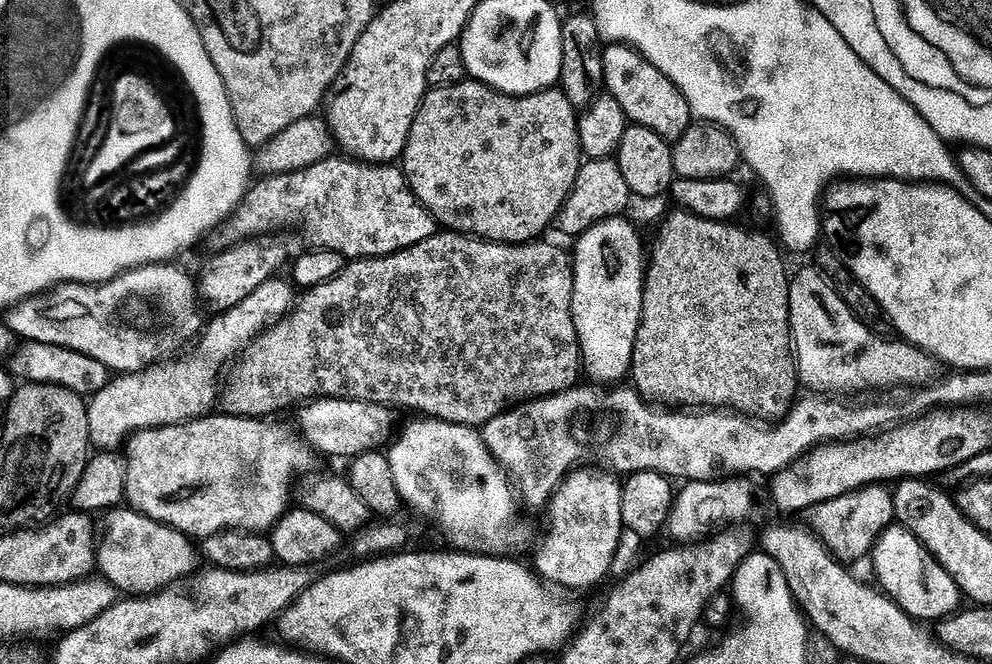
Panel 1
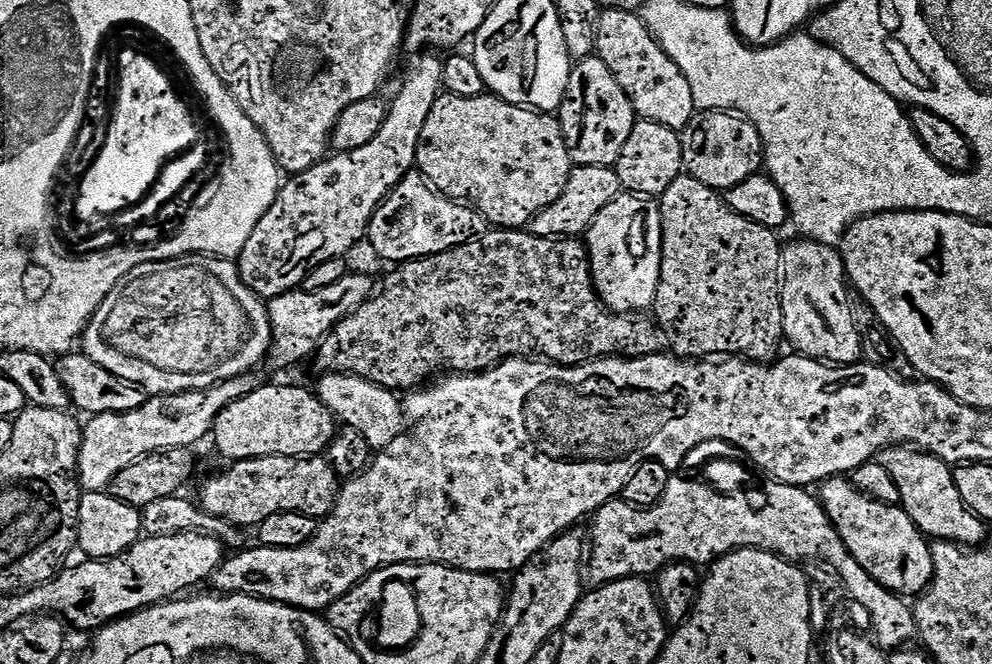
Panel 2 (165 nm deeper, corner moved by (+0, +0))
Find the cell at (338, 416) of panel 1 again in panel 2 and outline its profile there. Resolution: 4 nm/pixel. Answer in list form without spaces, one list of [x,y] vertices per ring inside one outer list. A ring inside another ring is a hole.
[[[272,384],[269,388],[266,386],[259,386],[254,389],[249,396],[244,396],[240,400],[236,400],[233,404],[225,406],[220,416],[216,420],[214,427],[214,439],[216,438],[216,448],[225,456],[225,461],[235,462],[238,460],[253,460],[259,456],[296,456],[296,457],[319,457],[328,450],[328,446],[333,439],[337,436],[338,421],[333,416],[325,404],[319,398],[319,395],[315,391],[307,392],[304,388],[287,388],[284,384]]]

